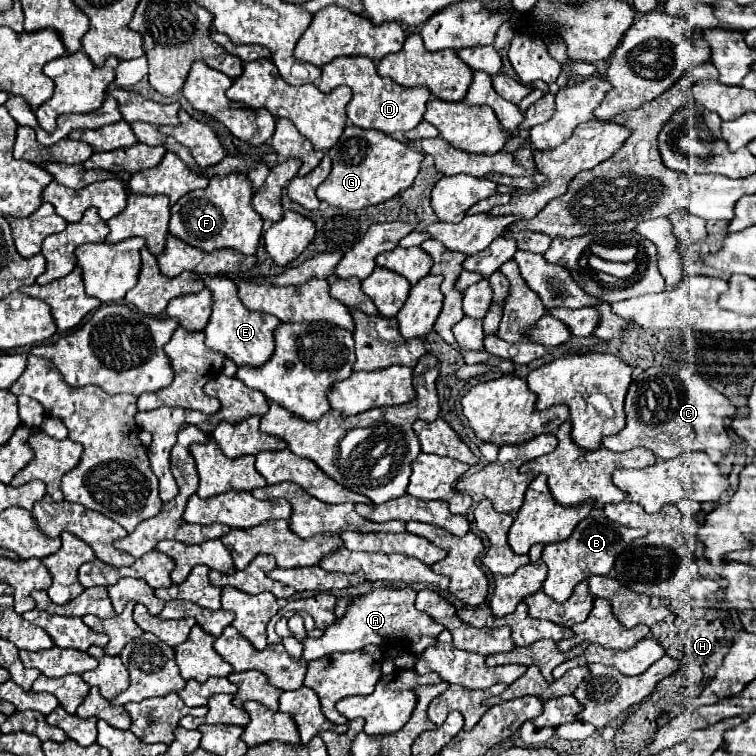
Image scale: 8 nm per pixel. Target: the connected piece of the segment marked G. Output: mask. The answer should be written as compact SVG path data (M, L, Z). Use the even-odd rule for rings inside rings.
M346 126L338 144L328 150L328 156L332 158L332 172L318 186L316 196L342 210L358 210L390 200L414 182L420 172L420 162L424 160L424 154L408 144L384 132L362 130L358 126Z

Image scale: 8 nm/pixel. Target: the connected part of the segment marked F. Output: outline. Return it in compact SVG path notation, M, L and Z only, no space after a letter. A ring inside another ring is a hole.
M228 174L224 178L214 176L204 190L194 190L190 196L182 196L174 206L172 206L172 216L170 216L170 234L178 236L186 244L192 244L196 248L202 248L206 252L212 252L214 248L234 248L242 254L254 254L258 240L262 236L262 218L258 212L254 212L252 204L252 186L246 174Z

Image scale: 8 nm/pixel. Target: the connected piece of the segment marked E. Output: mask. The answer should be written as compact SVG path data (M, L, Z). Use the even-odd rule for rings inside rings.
M206 276L200 280L204 288L212 292L212 316L208 320L208 326L204 328L206 346L226 354L230 360L234 360L236 366L262 366L266 360L270 360L274 352L274 328L280 324L280 320L276 316L244 308L238 298L238 288L230 278Z

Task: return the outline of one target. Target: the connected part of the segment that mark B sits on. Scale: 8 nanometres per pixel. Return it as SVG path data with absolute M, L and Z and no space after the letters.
M594 508L590 512L590 516L586 520L582 520L572 536L564 542L554 542L554 544L548 544L544 548L544 564L548 566L548 576L544 580L544 586L542 590L552 596L556 602L564 602L570 598L574 586L586 578L590 578L592 574L600 574L600 576L606 576L612 568L614 568L614 562L618 558L618 554L638 536L644 536L646 530L634 530L634 528L628 528L628 526L622 526L618 522L612 522L604 516L604 510L602 508Z

